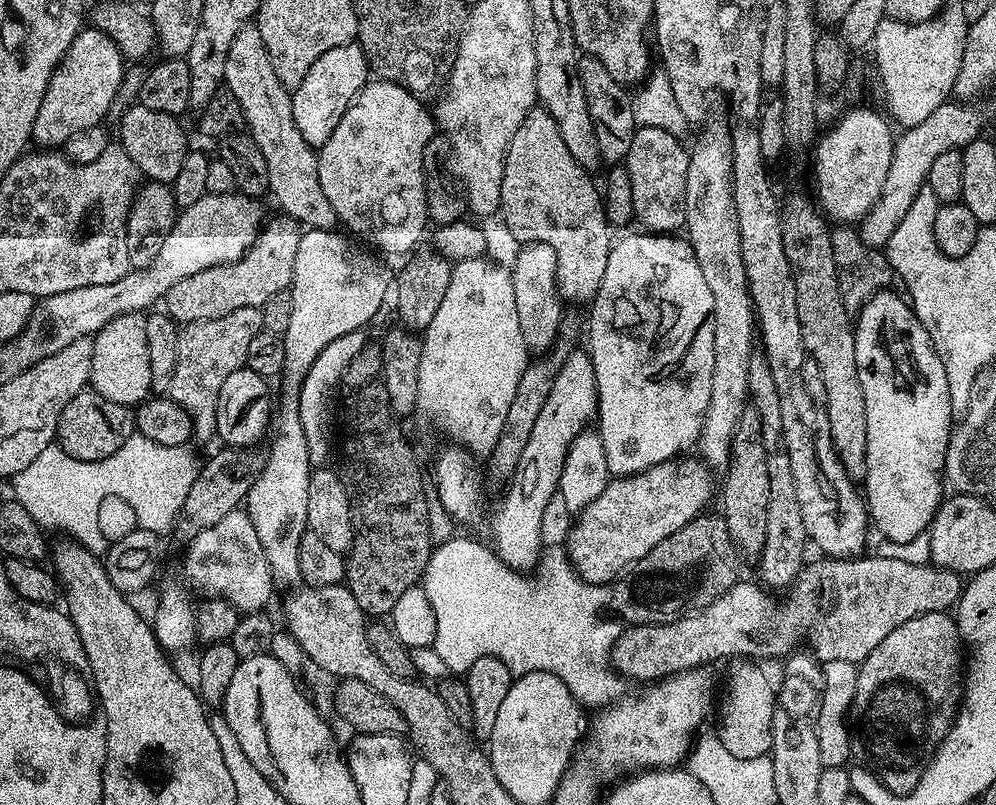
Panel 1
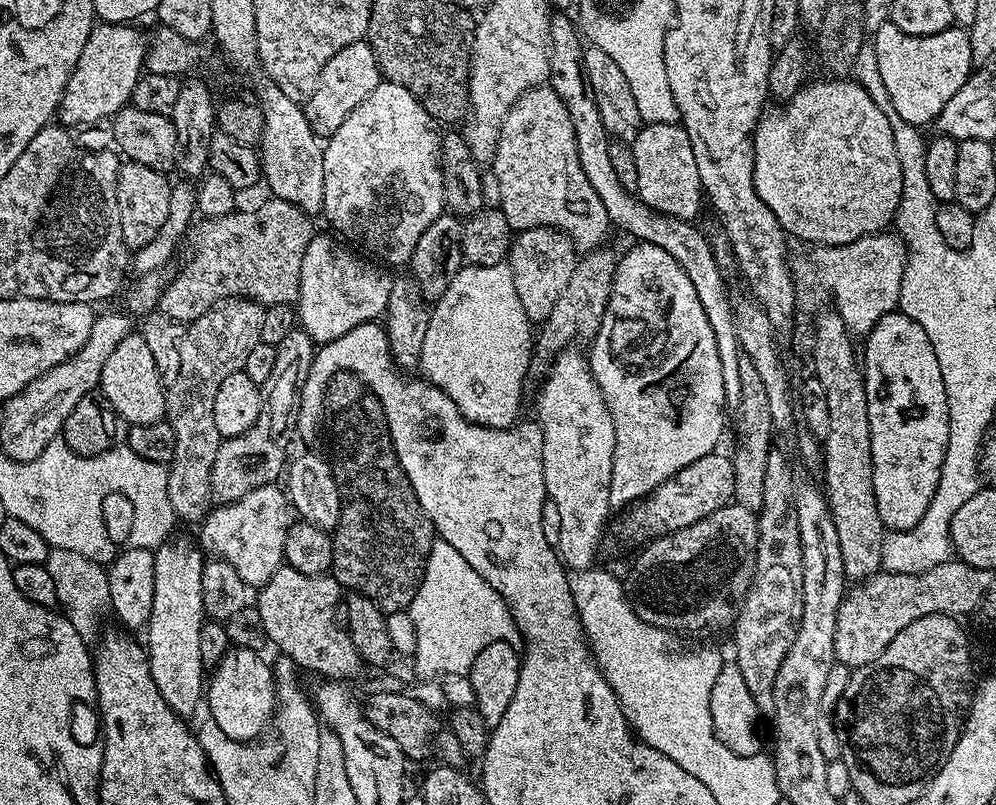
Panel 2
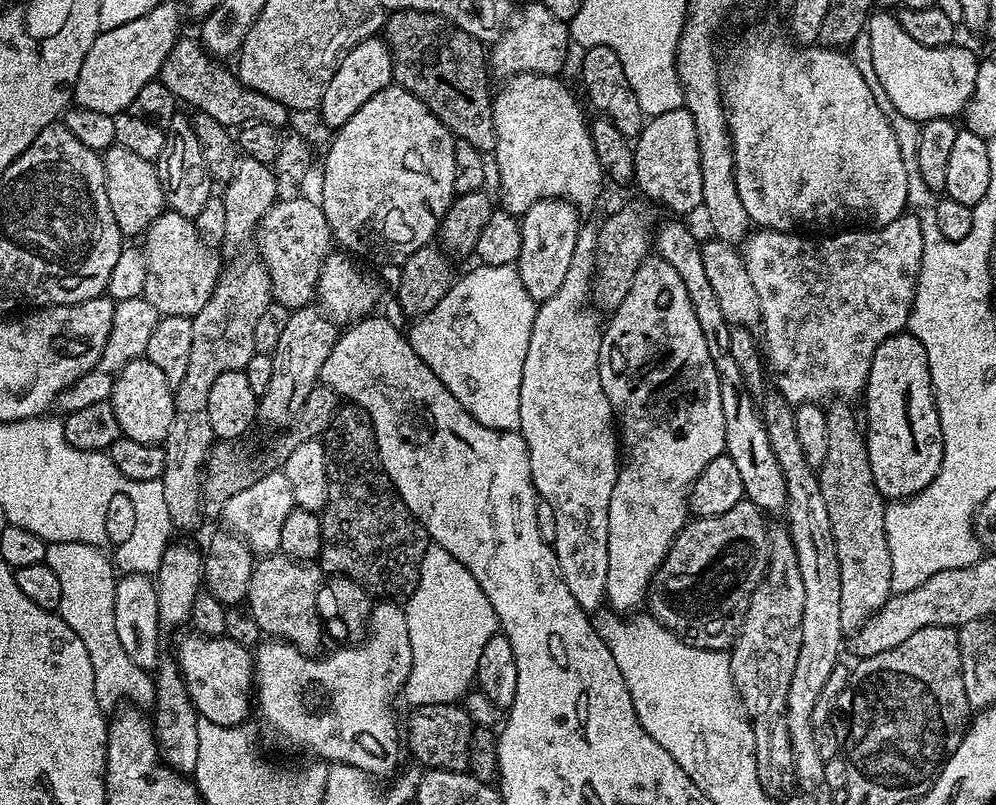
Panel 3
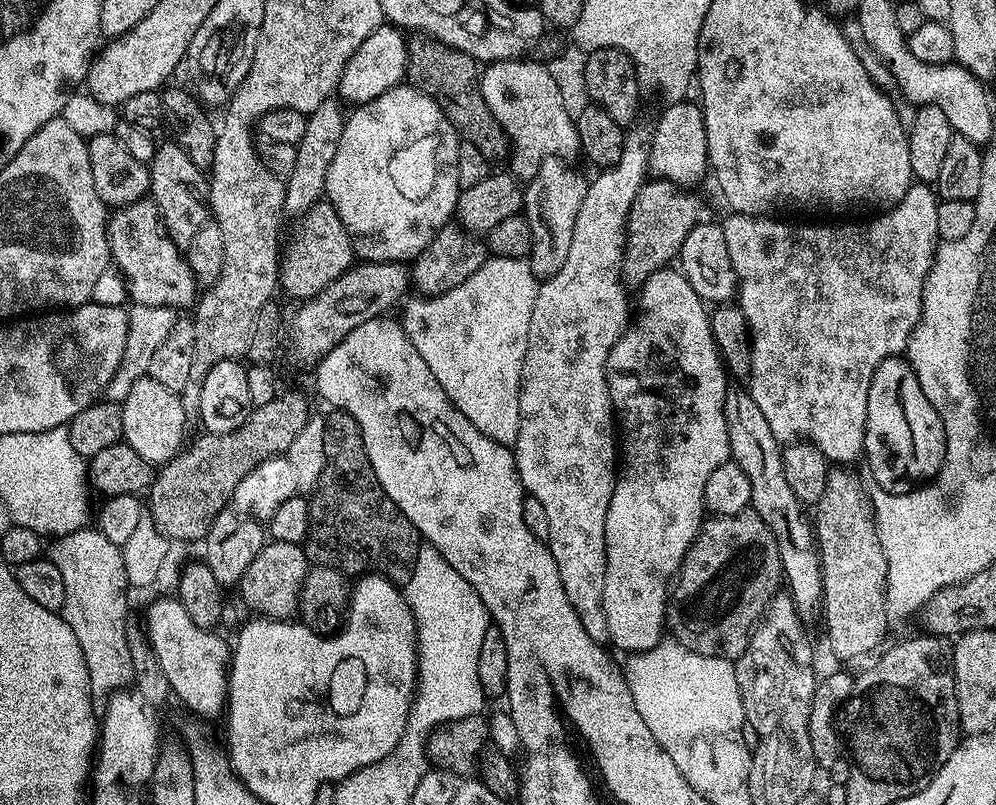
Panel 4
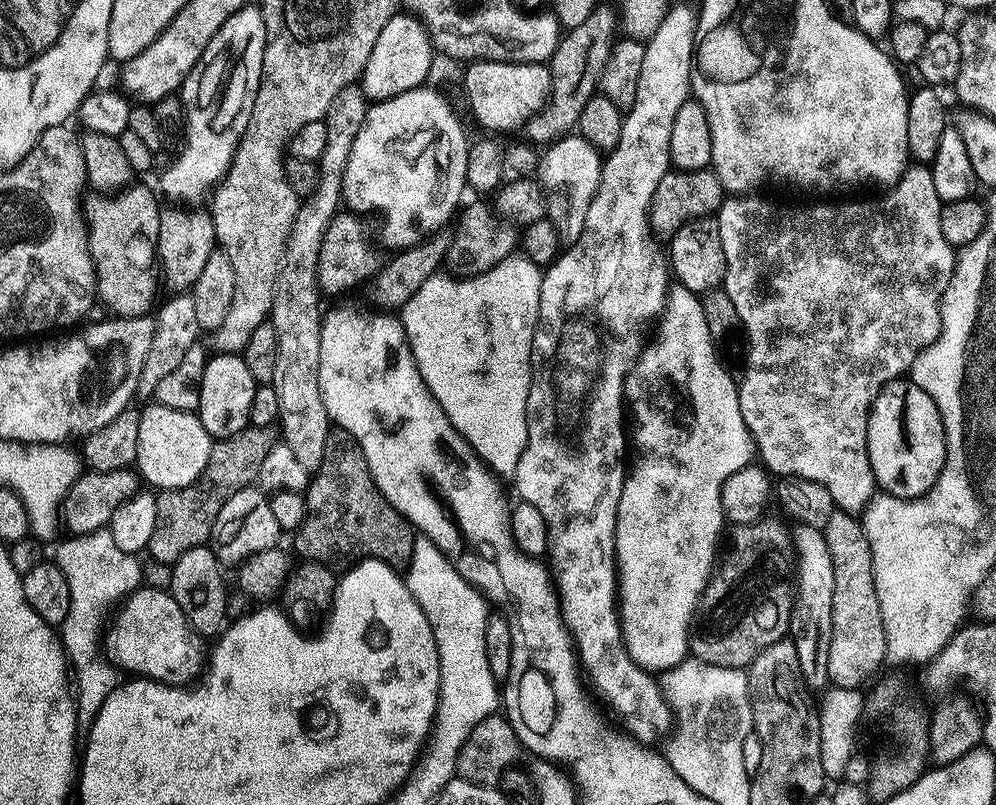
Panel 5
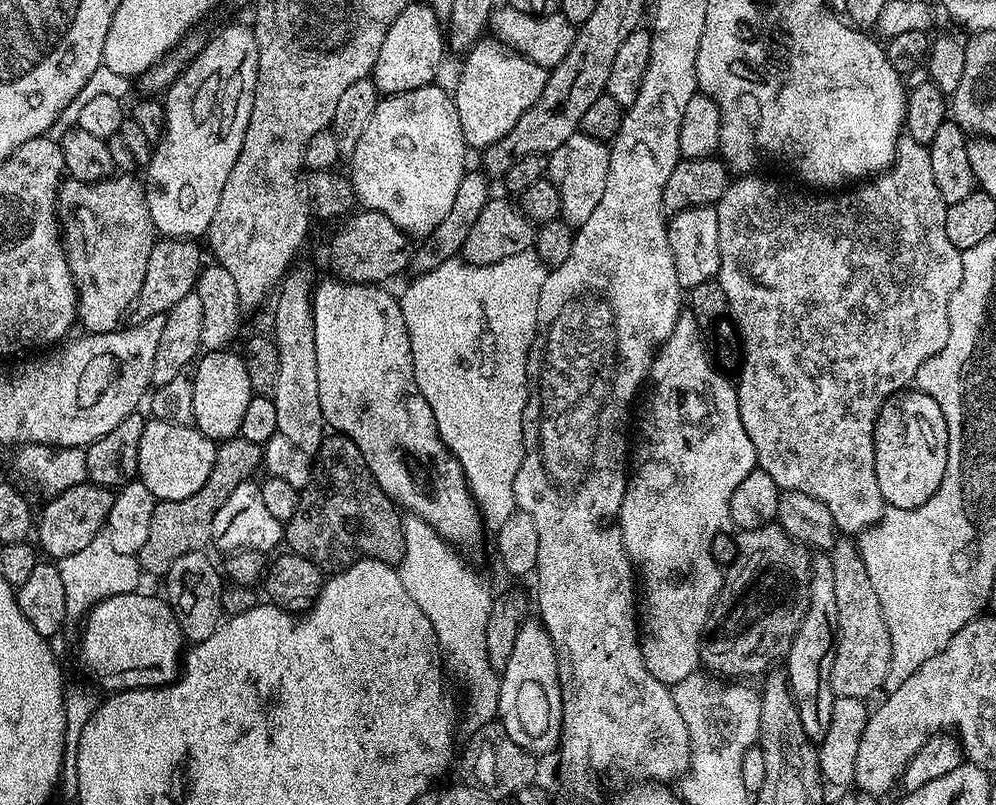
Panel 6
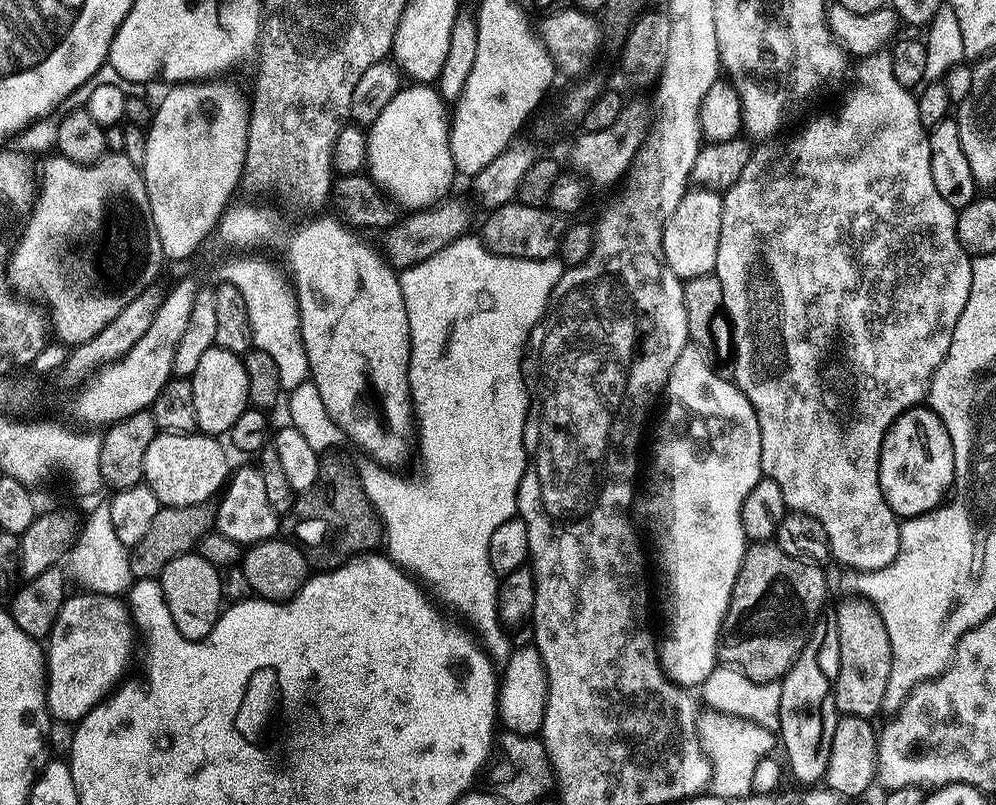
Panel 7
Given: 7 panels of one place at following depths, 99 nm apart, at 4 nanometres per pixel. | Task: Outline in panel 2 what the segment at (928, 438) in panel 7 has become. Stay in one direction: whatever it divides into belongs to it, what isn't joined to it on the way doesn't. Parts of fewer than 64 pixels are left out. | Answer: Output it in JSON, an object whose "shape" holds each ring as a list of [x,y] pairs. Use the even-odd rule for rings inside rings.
{"shape":[[[905,312],[885,314],[870,329],[863,344],[862,371],[870,414],[874,498],[885,529],[905,532],[922,520],[930,498],[934,498],[934,490],[938,490],[950,434],[946,386],[926,330]]]}

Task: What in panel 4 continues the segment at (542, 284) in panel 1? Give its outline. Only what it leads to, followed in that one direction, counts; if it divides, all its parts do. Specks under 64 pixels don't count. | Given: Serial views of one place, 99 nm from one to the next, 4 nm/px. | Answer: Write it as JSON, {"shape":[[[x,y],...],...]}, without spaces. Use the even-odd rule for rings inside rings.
{"shape":[[[560,158],[544,160],[523,189],[522,215],[529,222],[532,235],[532,249],[526,259],[540,282],[558,274],[558,270],[562,270],[562,265],[566,263],[570,254],[570,238],[574,238],[574,218],[578,218],[582,198],[586,198],[588,193],[589,181],[583,180],[574,169],[564,164],[567,163]]]}

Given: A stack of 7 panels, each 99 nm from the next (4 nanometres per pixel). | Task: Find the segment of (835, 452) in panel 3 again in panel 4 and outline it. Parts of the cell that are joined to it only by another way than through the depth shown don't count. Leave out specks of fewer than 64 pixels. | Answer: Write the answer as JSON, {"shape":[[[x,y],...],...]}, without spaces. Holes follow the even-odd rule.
{"shape":[[[840,466],[829,471],[826,490],[822,490],[822,498],[814,506],[814,531],[820,549],[820,569],[824,572],[822,616],[824,612],[828,648],[840,660],[856,660],[867,652],[875,653],[888,632],[888,575],[868,488],[860,485],[854,473],[844,471],[848,470]]]}

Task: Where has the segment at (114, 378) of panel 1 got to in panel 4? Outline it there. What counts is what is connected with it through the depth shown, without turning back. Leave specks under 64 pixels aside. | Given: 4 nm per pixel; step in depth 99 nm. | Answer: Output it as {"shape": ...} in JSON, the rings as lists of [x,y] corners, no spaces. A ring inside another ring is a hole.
{"shape":[[[149,375],[141,376],[134,382],[134,386],[130,386],[130,394],[126,394],[126,398],[120,404],[120,413],[124,431],[123,443],[138,450],[138,454],[142,454],[146,462],[154,466],[163,466],[181,451],[185,443],[184,401],[177,393],[166,390],[162,382],[152,379]]]}

